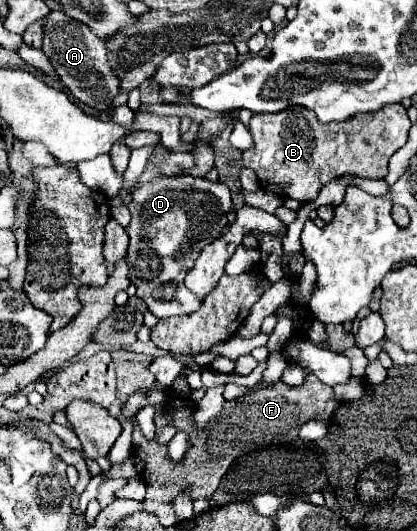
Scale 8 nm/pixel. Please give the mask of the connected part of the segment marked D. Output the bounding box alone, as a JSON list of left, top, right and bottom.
[125,175,233,319]

